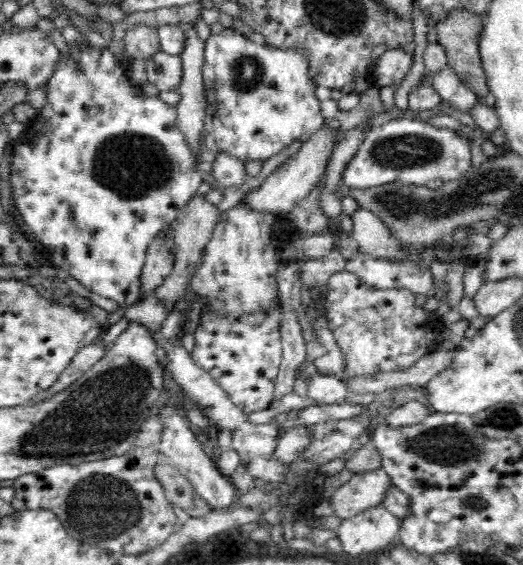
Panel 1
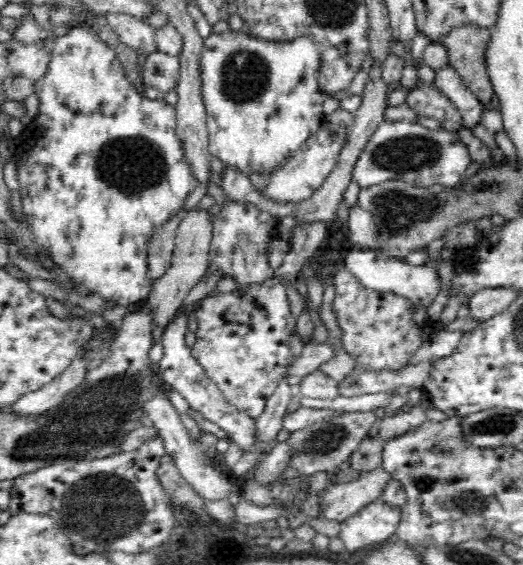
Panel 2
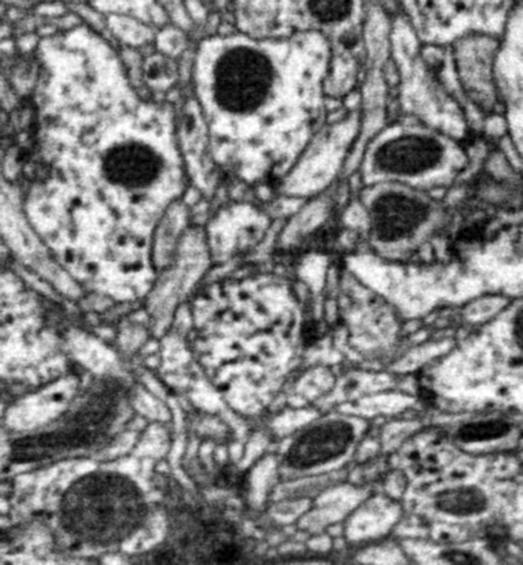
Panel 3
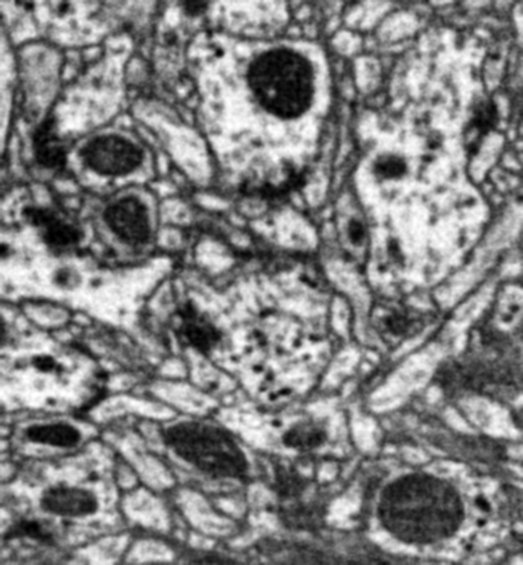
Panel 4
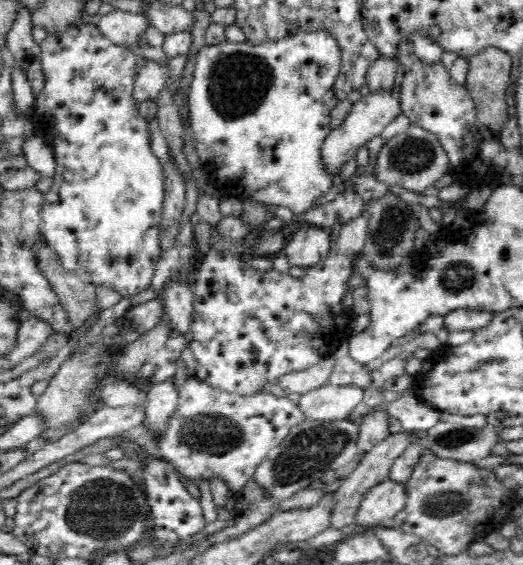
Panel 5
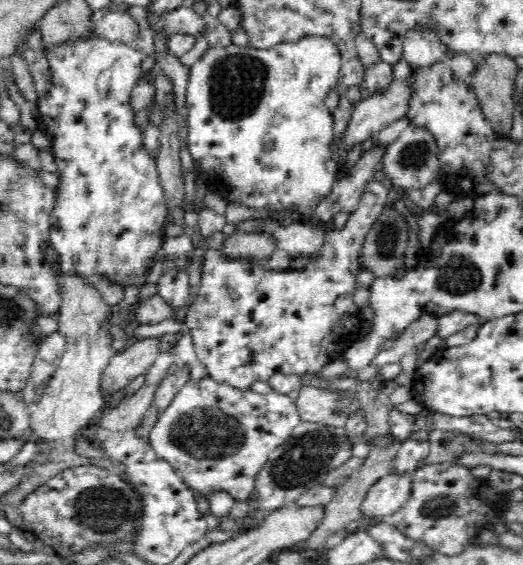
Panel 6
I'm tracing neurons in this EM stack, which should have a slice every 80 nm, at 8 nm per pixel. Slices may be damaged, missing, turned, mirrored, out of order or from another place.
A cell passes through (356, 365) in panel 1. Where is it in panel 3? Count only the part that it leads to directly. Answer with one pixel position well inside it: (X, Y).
(373, 327)

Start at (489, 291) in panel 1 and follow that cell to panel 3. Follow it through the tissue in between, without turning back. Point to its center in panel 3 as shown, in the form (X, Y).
(481, 311)

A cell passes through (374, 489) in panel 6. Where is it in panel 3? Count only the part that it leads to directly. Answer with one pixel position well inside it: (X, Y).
(374, 519)

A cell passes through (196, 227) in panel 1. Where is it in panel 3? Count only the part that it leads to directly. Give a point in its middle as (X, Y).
(193, 261)

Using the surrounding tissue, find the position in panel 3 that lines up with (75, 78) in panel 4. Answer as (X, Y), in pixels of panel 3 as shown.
(447, 78)

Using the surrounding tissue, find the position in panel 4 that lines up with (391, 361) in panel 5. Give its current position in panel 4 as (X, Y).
(131, 361)

